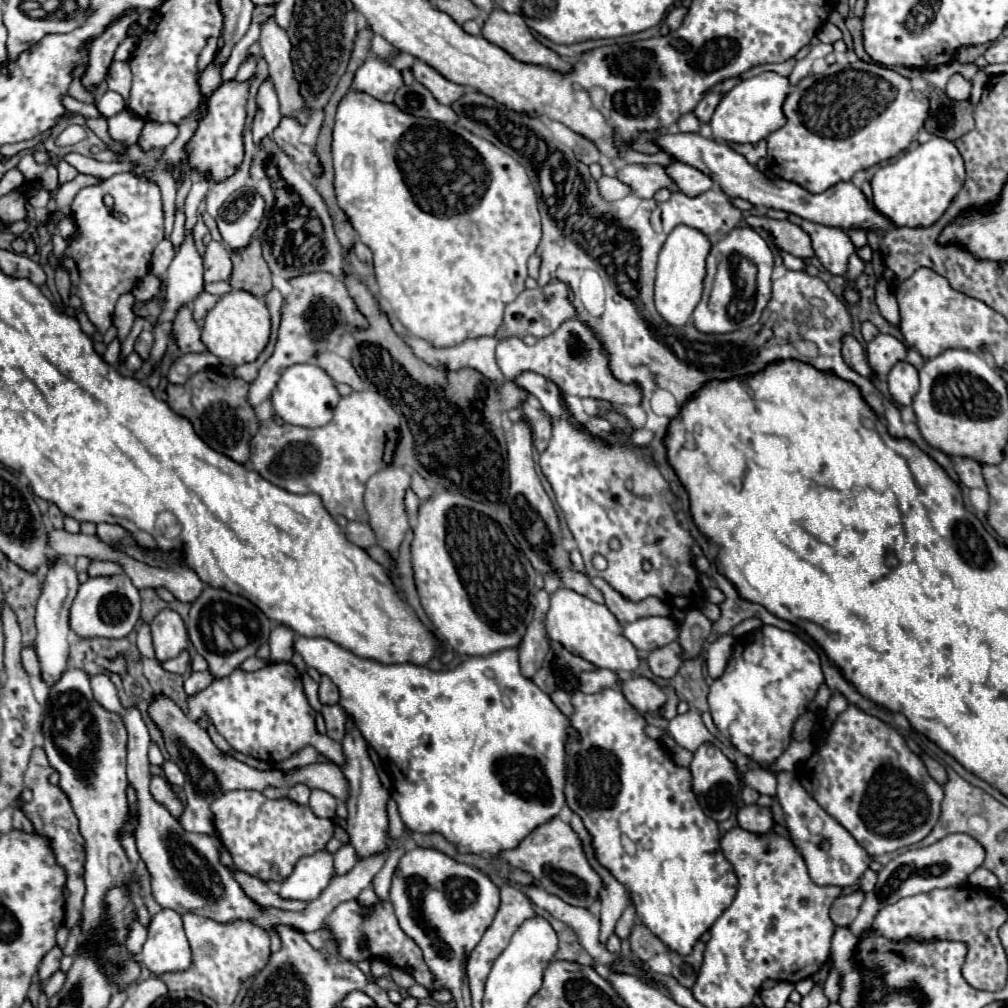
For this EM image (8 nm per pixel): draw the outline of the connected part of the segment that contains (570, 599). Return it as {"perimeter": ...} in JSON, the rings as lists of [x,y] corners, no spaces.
{"perimeter":[[[559,588],[551,594],[551,608],[545,618],[547,638],[559,640],[569,652],[579,654],[581,658],[597,664],[599,668],[609,668],[613,672],[635,672],[639,668],[639,654],[637,648],[623,636],[623,626],[609,614],[605,604],[595,604],[589,598]]]}

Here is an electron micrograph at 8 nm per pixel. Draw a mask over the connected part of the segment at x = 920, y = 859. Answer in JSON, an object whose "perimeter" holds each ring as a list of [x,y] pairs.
{"perimeter":[[[949,834],[941,840],[937,840],[931,846],[917,848],[917,850],[907,850],[899,856],[895,856],[887,866],[877,876],[877,886],[871,894],[865,894],[865,902],[871,904],[873,918],[875,914],[887,906],[897,902],[901,896],[913,896],[921,892],[929,892],[935,888],[945,888],[945,886],[961,886],[969,874],[973,874],[979,866],[983,866],[985,860],[985,848],[969,834]]]}

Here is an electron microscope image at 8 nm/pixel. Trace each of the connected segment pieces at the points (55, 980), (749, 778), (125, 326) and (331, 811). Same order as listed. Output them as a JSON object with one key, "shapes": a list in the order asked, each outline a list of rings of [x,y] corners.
{"shapes":[[[[57,970],[51,978],[49,978],[49,982],[45,982],[45,986],[43,986],[43,992],[47,994],[47,998],[53,998],[59,990],[61,990],[61,986],[65,984],[65,974],[61,972],[61,970]]],[[[753,768],[751,772],[743,774],[743,782],[751,788],[755,788],[759,794],[775,796],[777,794],[777,778],[773,772],[763,768]]],[[[125,292],[119,300],[117,300],[117,308],[115,308],[115,318],[113,318],[113,324],[117,326],[119,334],[117,338],[123,342],[127,338],[127,334],[131,332],[131,326],[133,326],[133,312],[131,312],[131,306],[135,302],[135,296],[133,292]]],[[[311,790],[309,808],[311,808],[313,814],[319,816],[319,818],[335,818],[337,800],[335,800],[331,794],[325,794],[323,790]]]]}

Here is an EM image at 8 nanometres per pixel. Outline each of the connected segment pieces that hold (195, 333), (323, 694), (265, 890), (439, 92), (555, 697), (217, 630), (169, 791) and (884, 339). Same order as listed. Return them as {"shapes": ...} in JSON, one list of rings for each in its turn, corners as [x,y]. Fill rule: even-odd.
{"shapes":[[[[185,304],[177,310],[177,316],[173,320],[173,328],[171,328],[171,338],[177,342],[179,350],[183,354],[187,352],[203,352],[205,344],[201,342],[201,330],[199,324],[193,318],[191,308]]],[[[325,676],[319,682],[319,700],[323,704],[337,704],[339,702],[339,690],[337,690],[337,686],[329,678],[325,678]]],[[[231,868],[231,876],[237,880],[237,884],[245,890],[245,894],[249,894],[253,900],[257,900],[263,906],[273,906],[279,910],[305,910],[305,902],[301,900],[285,900],[279,896],[279,883],[277,882],[261,882],[257,878],[253,878],[251,874],[239,870],[239,868]]],[[[415,60],[413,62],[411,72],[413,72],[415,80],[419,84],[423,84],[433,94],[433,98],[437,98],[437,102],[441,102],[441,104],[455,102],[463,94],[463,86],[445,80],[437,70],[433,70],[431,66],[427,66],[421,60]]],[[[555,690],[555,692],[551,692],[549,694],[551,696],[551,700],[553,700],[553,704],[569,718],[571,714],[573,714],[573,706],[571,706],[571,696],[565,692],[565,690]]],[[[205,586],[203,592],[201,592],[201,598],[197,598],[197,602],[191,604],[187,630],[189,630],[191,644],[207,660],[209,674],[217,680],[217,678],[229,676],[235,668],[241,666],[243,660],[255,656],[257,648],[261,644],[265,644],[267,638],[269,638],[271,622],[247,598],[231,594],[231,592],[221,590],[221,588]],[[237,634],[243,636],[243,640],[245,640],[241,646],[237,646],[237,642],[235,642]]],[[[151,776],[151,794],[153,794],[153,798],[155,798],[159,804],[163,804],[163,806],[171,812],[171,816],[181,818],[185,806],[183,806],[183,802],[181,802],[181,798],[173,792],[173,788],[171,788],[169,782],[165,782],[163,778]]],[[[877,334],[873,342],[867,344],[867,360],[873,372],[877,372],[881,378],[889,374],[889,370],[899,362],[905,360],[907,348],[901,340],[889,334]]]]}

